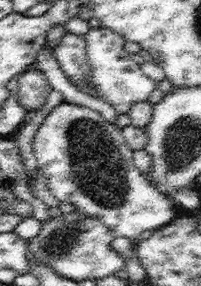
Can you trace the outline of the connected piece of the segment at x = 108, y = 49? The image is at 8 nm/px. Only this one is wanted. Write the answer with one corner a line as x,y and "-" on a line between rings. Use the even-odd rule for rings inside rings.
104,26
91,29
85,36
90,52
92,71
88,82
98,88
99,98
113,105
119,114
127,114
132,110
133,104
148,100
151,94
158,88
158,82
148,78
142,67
130,58
130,53
125,48
125,38

